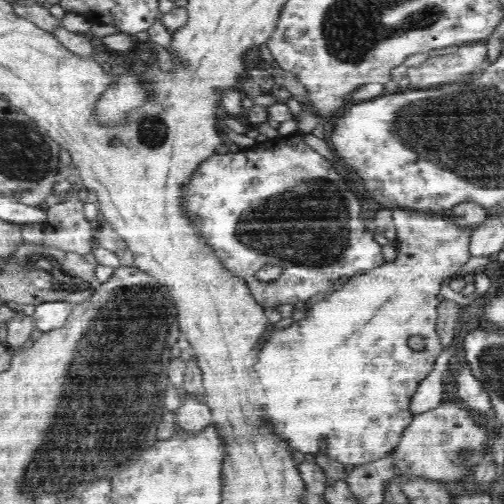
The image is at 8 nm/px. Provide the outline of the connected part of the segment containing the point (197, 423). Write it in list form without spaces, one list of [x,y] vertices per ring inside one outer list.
[[[187,395],[184,404],[174,412],[176,422],[187,433],[199,433],[212,425],[212,411],[204,401]]]

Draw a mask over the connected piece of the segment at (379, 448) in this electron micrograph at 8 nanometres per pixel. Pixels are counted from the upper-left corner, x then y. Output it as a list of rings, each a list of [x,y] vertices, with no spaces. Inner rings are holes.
[[[398,206],[391,207],[393,223],[396,229],[397,243],[397,255],[393,261],[386,261],[383,265],[377,266],[375,269],[369,270],[366,273],[360,273],[343,284],[342,288],[338,291],[333,291],[326,296],[322,301],[313,304],[306,313],[306,317],[300,319],[292,327],[283,328],[274,331],[272,336],[272,350],[274,352],[266,352],[266,350],[260,350],[260,362],[256,362],[256,370],[260,370],[258,374],[258,382],[264,386],[264,390],[270,394],[268,396],[268,406],[278,406],[270,418],[270,426],[272,426],[272,432],[280,438],[280,440],[286,440],[288,446],[292,446],[292,450],[298,450],[298,452],[308,452],[308,454],[316,454],[320,450],[326,452],[327,457],[340,462],[342,465],[352,465],[354,467],[361,466],[376,460],[381,460],[390,454],[390,452],[396,448],[398,442],[402,438],[404,428],[408,428],[410,422],[412,422],[412,412],[410,412],[410,400],[412,400],[412,394],[418,390],[420,381],[424,380],[430,372],[434,369],[437,359],[443,353],[443,346],[436,333],[437,322],[437,308],[440,302],[436,299],[438,292],[440,292],[440,286],[446,283],[449,278],[456,276],[456,273],[472,256],[470,253],[469,244],[472,236],[473,229],[476,226],[464,225],[461,222],[454,222],[453,218],[446,214],[436,213],[418,213],[412,209],[404,209]],[[412,336],[422,336],[426,340],[425,350],[416,352],[408,346],[408,338]]]

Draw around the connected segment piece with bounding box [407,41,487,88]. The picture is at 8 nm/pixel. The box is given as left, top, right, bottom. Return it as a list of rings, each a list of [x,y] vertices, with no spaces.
[[[476,41],[459,45],[454,53],[428,57],[418,67],[408,67],[410,88],[428,88],[448,80],[462,80],[486,64],[486,42]]]

